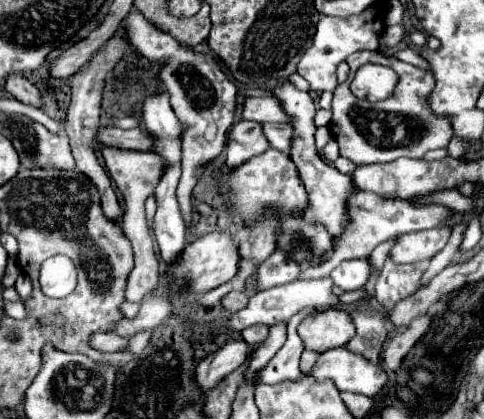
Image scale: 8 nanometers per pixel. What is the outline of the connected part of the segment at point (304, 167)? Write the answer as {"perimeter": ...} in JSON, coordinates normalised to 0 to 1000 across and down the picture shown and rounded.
{"perimeter":[[[587,193],[587,198],[574,198],[558,212],[562,232],[579,241],[583,251],[583,265],[595,274],[595,294],[603,298],[607,308],[607,337],[599,346],[599,379],[607,384],[607,394],[616,399],[616,418],[640,465],[640,499],[632,508],[632,523],[636,527],[661,527],[678,542],[682,561],[690,570],[702,566],[707,556],[707,542],[715,532],[715,494],[711,494],[711,480],[727,451],[727,432],[719,418],[702,413],[694,399],[682,399],[678,389],[669,389],[661,375],[657,375],[657,360],[649,351],[649,274],[653,270],[647,236],[636,220],[620,217],[612,212],[599,193]]]}

